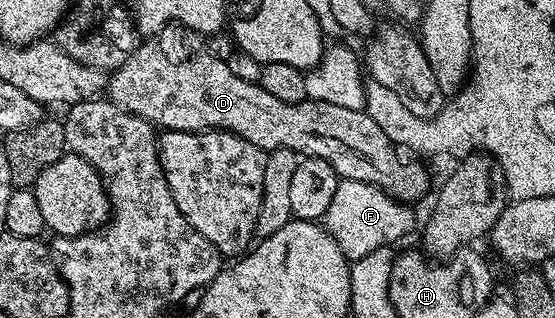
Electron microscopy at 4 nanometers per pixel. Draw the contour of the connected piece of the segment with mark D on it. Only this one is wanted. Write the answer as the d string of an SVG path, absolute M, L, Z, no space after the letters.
M172 24L161 28L156 34L144 37L142 41L132 54L130 51L120 61L119 69L110 75L106 93L119 109L141 116L152 126L164 131L184 130L197 134L201 130L227 130L249 140L249 144L264 152L291 150L303 158L320 158L335 169L340 179L380 186L395 201L404 204L415 204L418 198L426 196L431 178L426 168L419 163L422 161L406 162L395 143L389 140L389 136L385 136L385 132L381 132L381 128L377 128L366 109L353 111L338 104L310 100L285 104L285 100L269 96L269 92L265 92L258 81L239 78L238 72L229 63L222 62L217 55L207 51L203 43L206 42L204 35L188 26Z

